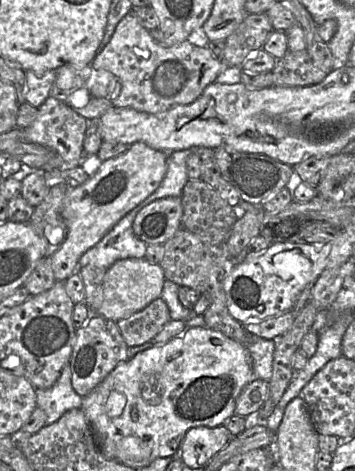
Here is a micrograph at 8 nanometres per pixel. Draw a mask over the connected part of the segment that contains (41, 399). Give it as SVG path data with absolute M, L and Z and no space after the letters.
M67 363L56 383L48 389L36 389L37 408L46 414L46 425L56 422L71 409L81 409L82 398L71 384L71 370Z

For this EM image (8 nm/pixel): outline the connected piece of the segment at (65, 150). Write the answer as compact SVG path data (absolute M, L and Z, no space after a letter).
M50 96L38 107L37 117L33 123L23 129L24 137L25 140L45 146L55 153L53 160L50 161L49 170L60 170L66 173L80 166L85 157L83 141L88 122L67 104Z

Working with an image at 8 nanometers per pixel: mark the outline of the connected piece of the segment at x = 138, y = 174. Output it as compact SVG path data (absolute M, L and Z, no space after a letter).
M135 142L120 156L99 162L95 157L95 172L81 185L69 189L62 210L67 236L51 256L56 281L65 280L78 271L80 257L96 245L121 218L150 196L167 172L169 153Z

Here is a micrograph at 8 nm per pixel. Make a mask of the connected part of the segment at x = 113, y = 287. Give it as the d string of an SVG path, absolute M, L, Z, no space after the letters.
M127 258L115 262L105 273L103 280L103 301L96 314L114 322L126 319L141 311L152 301L161 297L165 276L160 264L148 262L145 258Z

